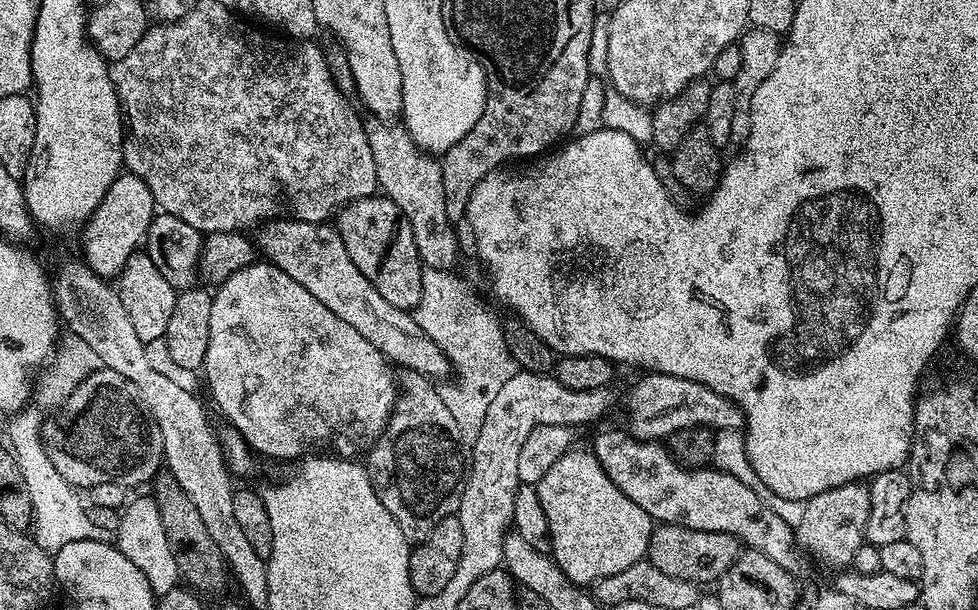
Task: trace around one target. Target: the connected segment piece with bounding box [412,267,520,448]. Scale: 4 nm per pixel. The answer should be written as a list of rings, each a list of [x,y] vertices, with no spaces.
[[[425,267],[422,276],[422,298],[419,306],[413,309],[415,321],[426,331],[427,337],[447,356],[447,360],[454,376],[455,384],[450,384],[439,391],[441,398],[450,409],[454,422],[458,423],[458,439],[463,447],[470,448],[477,441],[478,431],[482,428],[482,421],[495,396],[502,390],[508,379],[514,378],[520,369],[506,347],[503,321],[492,311],[482,306],[472,306],[466,300],[466,294],[461,282],[454,276],[455,273],[447,269]]]

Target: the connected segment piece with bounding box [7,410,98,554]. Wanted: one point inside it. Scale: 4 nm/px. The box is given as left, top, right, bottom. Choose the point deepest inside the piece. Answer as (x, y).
(57, 517)

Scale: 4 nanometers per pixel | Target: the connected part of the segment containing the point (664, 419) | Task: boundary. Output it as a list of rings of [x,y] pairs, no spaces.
[[[656,370],[644,374],[640,382],[628,392],[627,431],[640,440],[667,441],[678,430],[711,428],[716,432],[744,428],[744,412],[733,400],[686,378],[671,376]]]

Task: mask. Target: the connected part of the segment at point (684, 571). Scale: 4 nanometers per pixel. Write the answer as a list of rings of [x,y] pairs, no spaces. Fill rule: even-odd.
[[[657,523],[652,530],[652,537],[648,543],[647,559],[662,574],[670,574],[670,578],[682,578],[686,582],[697,586],[705,586],[719,581],[730,566],[740,556],[742,545],[730,534],[718,534],[706,530],[690,530],[686,526],[677,524]]]

